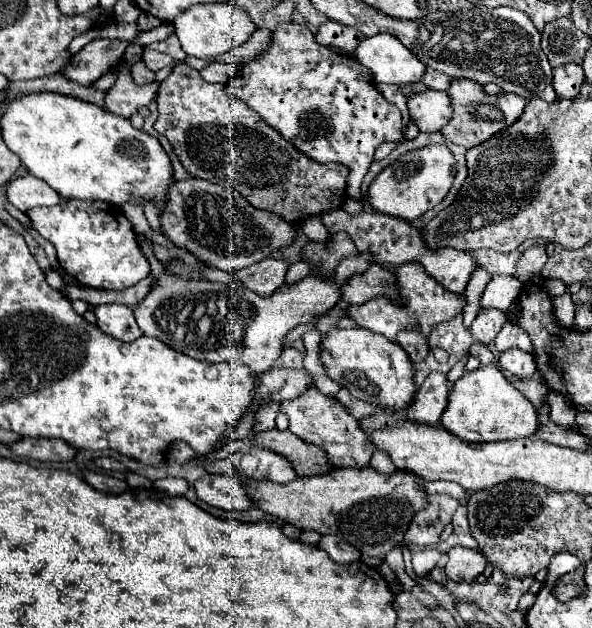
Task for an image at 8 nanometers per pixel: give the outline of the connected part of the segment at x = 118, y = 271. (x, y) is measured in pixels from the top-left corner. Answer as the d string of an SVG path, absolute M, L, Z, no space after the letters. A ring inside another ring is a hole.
M69 199L57 207L31 209L29 219L33 227L55 245L61 267L87 287L127 289L149 275L149 263L141 253L135 231L117 205Z

